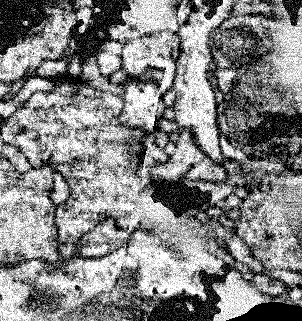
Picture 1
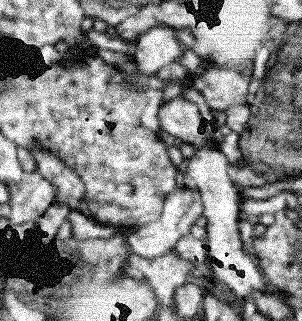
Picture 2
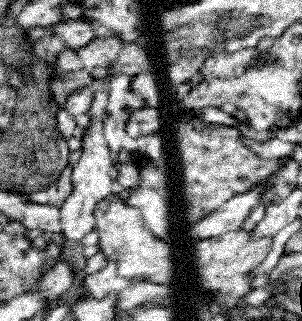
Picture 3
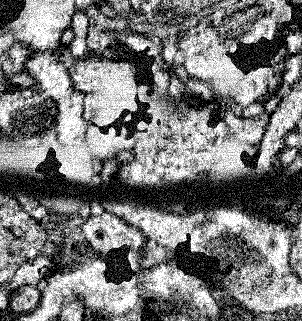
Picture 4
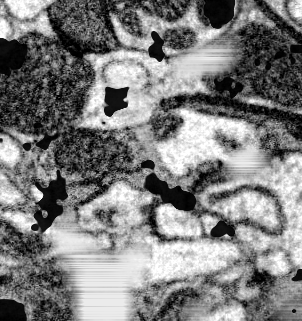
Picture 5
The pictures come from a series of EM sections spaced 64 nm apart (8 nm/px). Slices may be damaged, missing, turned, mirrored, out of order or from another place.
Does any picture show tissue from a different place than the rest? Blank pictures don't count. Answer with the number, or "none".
5

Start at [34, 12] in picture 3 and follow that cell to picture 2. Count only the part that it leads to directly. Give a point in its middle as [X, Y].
[285, 5]

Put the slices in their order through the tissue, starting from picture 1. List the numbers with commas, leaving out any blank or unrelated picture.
1, 4, 3, 2

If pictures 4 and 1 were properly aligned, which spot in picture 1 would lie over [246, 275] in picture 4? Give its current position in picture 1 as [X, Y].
[29, 309]

